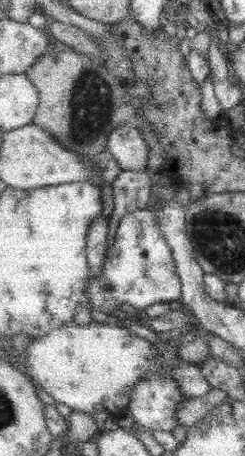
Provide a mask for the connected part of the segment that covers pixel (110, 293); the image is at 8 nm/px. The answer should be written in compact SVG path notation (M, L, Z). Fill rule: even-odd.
M145 209L126 214L120 220L116 235L114 236L114 243L112 244L112 247L108 250L108 254L106 255L105 265L103 265L103 275L98 278L98 281L96 281L96 279L92 279L92 297L94 297L92 303L94 304L94 310L103 312L108 316L111 316L116 310L121 310L120 308L121 306L123 306L123 304L130 304L137 310L140 315L142 315L143 312L149 307L152 307L153 304L173 302L175 300L182 299L182 296L183 285L177 272L177 264L175 264L175 260L173 260L173 253L171 253L171 248L169 248L168 240L163 236L163 233L161 232L160 217L158 216L157 212Z

